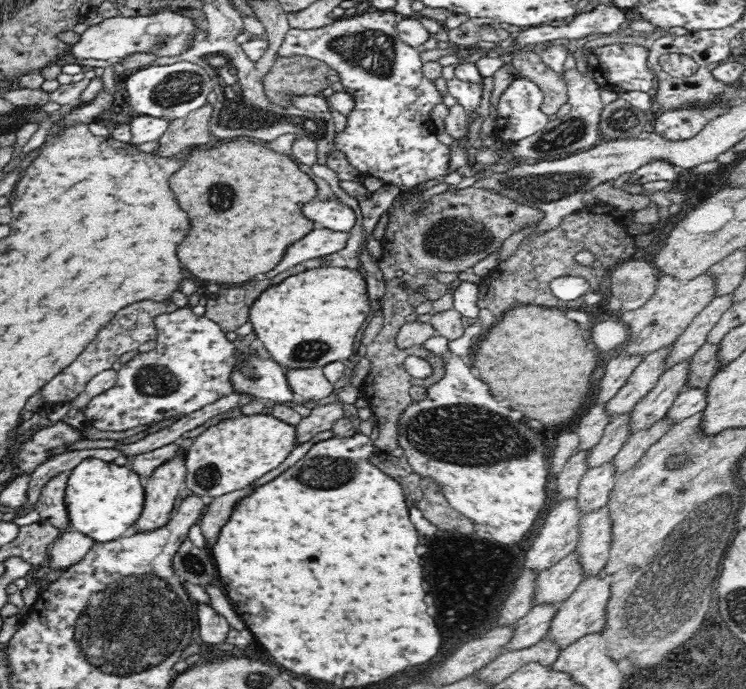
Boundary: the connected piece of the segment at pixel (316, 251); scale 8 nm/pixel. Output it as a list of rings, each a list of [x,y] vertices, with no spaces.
[[[320,228],[320,230],[312,230],[310,234],[306,234],[302,240],[298,240],[296,244],[292,244],[282,262],[270,270],[266,276],[272,278],[284,270],[288,270],[290,266],[302,264],[306,260],[312,258],[320,258],[320,256],[329,256],[335,254],[338,250],[342,250],[348,242],[350,233],[348,230],[330,230],[329,228]]]

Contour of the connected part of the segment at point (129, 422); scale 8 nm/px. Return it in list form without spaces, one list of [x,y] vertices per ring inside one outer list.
[[[189,306],[180,307],[171,313],[156,316],[158,345],[151,352],[140,353],[130,362],[123,364],[123,369],[117,373],[114,387],[92,398],[90,404],[83,410],[80,421],[104,432],[124,432],[136,426],[155,425],[160,420],[175,418],[175,420],[196,412],[219,398],[233,393],[230,372],[234,364],[242,361],[245,356],[234,356],[236,343],[226,340],[225,332],[218,324],[192,313]]]

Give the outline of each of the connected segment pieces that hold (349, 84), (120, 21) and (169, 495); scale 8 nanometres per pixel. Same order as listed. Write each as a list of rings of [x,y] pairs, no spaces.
[[[367,6],[363,7],[357,14],[353,16],[344,16],[336,18],[332,24],[326,24],[322,28],[310,28],[308,30],[302,30],[300,28],[291,28],[286,32],[283,43],[278,51],[278,56],[292,56],[292,54],[298,54],[302,56],[309,56],[310,58],[322,61],[330,67],[330,69],[336,71],[336,75],[339,76],[339,82],[343,87],[346,94],[350,94],[354,100],[354,107],[346,115],[346,127],[334,134],[332,138],[332,151],[339,154],[346,155],[346,159],[350,161],[350,165],[360,171],[364,176],[373,176],[382,180],[383,184],[392,186],[407,186],[412,188],[418,187],[418,184],[426,182],[426,180],[432,180],[434,178],[443,178],[446,176],[446,166],[448,166],[448,160],[450,160],[450,147],[447,147],[442,142],[438,141],[437,131],[430,124],[430,113],[432,109],[443,102],[444,93],[442,93],[434,81],[425,77],[422,72],[422,59],[420,58],[419,50],[408,46],[398,34],[395,29],[399,20],[398,14],[394,10],[375,10],[370,9]]]
[[[162,9],[153,15],[126,17],[118,15],[104,19],[101,23],[89,26],[78,42],[70,45],[67,53],[73,59],[94,58],[94,60],[120,60],[134,52],[153,52],[158,56],[178,56],[184,52],[188,38],[194,34],[192,19],[181,16],[168,9]]]
[[[186,452],[179,454],[158,466],[144,484],[144,506],[139,519],[133,524],[143,531],[154,531],[163,527],[170,520],[170,512],[178,496],[180,485],[185,482]]]

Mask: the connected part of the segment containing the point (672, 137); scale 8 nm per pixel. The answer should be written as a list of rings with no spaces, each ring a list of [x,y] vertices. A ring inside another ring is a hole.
[[[724,99],[714,106],[702,108],[674,109],[673,111],[662,112],[656,117],[653,132],[662,135],[666,141],[681,141],[694,138],[707,123],[710,123],[716,116],[722,116],[728,105]]]

